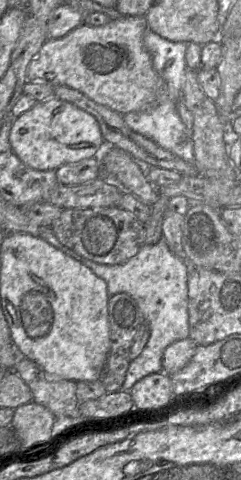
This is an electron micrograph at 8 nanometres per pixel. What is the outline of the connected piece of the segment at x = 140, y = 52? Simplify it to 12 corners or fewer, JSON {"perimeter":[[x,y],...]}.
{"perimeter":[[145,16],[48,38],[27,80],[70,87],[121,115],[163,85]]}

